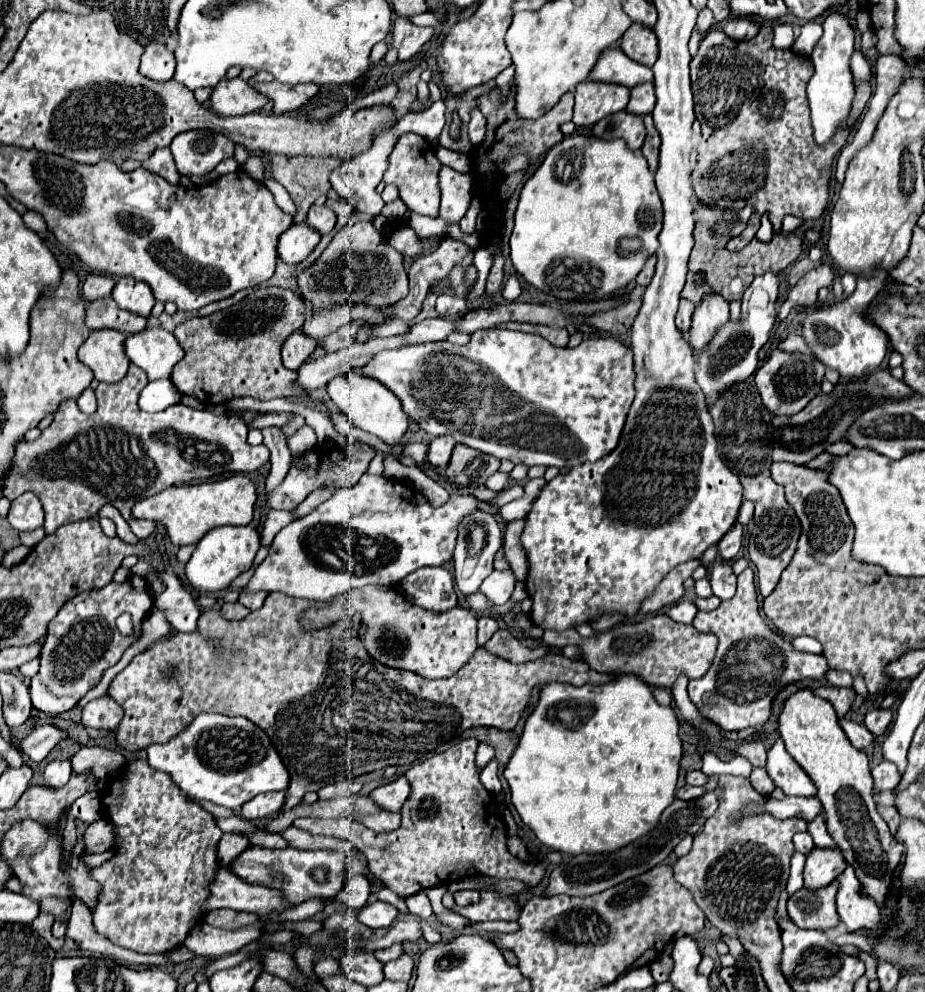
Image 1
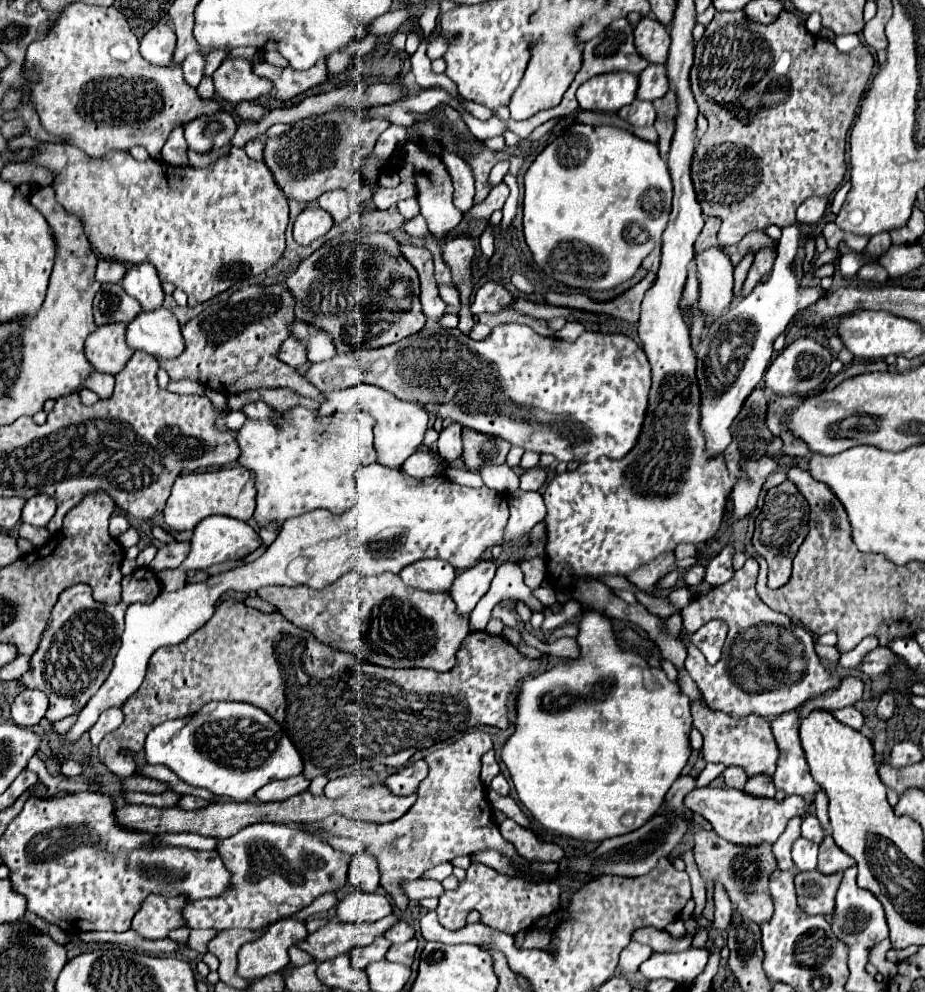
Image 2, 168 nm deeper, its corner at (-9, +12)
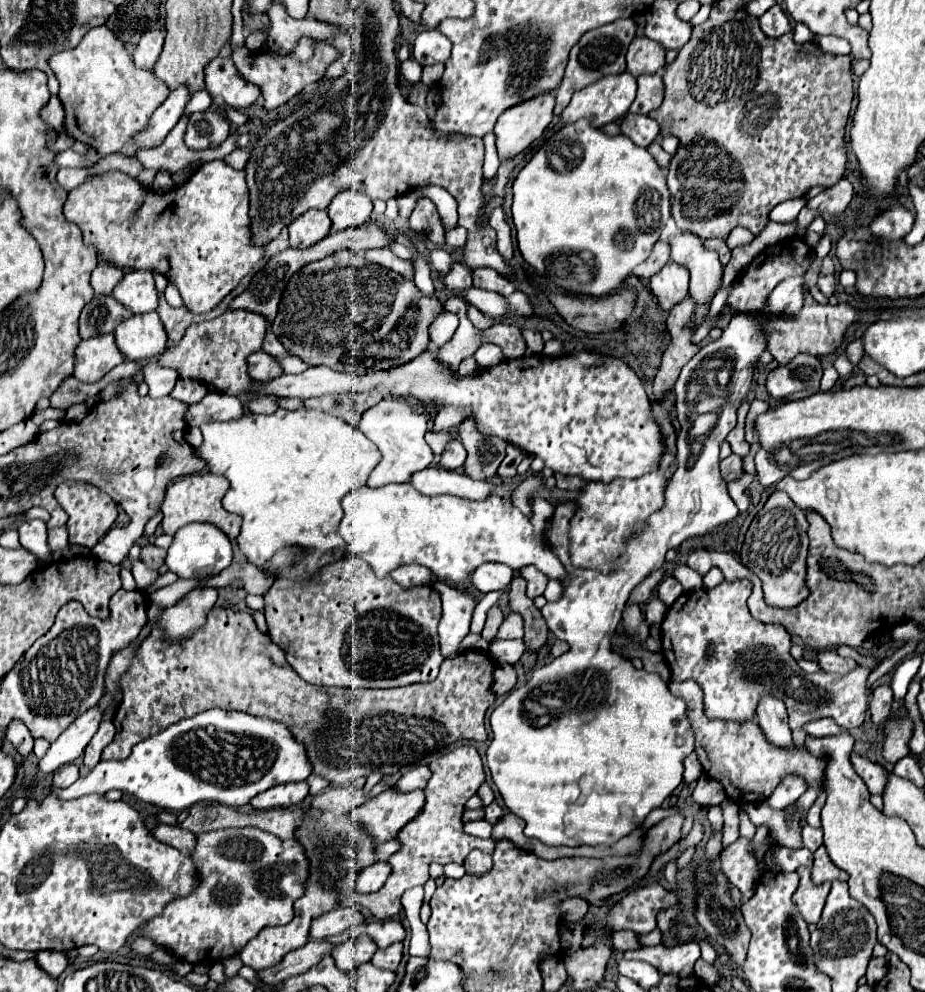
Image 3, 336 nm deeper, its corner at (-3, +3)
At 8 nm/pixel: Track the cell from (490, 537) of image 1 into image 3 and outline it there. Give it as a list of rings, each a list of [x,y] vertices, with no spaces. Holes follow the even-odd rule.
[[[438,580],[434,586],[442,598],[442,620],[438,626],[440,650],[448,658],[458,652],[462,640],[470,632],[470,620],[476,606],[474,594],[470,590],[460,590],[456,586],[442,586]]]

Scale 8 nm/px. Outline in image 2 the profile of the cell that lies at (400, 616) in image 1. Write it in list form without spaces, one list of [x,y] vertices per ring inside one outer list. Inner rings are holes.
[[[360,571],[344,573],[336,583],[324,589],[310,589],[306,585],[298,587],[262,587],[258,595],[268,603],[276,605],[278,611],[296,627],[310,631],[320,643],[336,649],[358,655],[362,661],[392,667],[392,669],[414,669],[426,667],[434,671],[448,671],[456,663],[456,651],[460,649],[462,639],[470,633],[468,619],[456,615],[456,605],[448,593],[428,593],[414,587],[406,587],[400,575],[384,573],[364,577]]]

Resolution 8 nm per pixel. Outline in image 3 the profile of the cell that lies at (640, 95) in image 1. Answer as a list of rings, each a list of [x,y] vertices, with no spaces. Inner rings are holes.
[[[660,74],[638,76],[638,94],[630,106],[630,112],[648,114],[650,110],[662,104],[662,96],[664,96],[664,82]]]

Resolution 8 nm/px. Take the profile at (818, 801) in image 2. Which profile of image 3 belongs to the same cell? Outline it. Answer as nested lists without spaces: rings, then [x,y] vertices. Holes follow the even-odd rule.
[[[820,792],[818,794],[818,798],[816,798],[816,802],[812,804],[812,808],[808,810],[808,816],[806,816],[806,822],[812,826],[812,828],[820,828],[820,810],[822,810],[822,804],[826,802],[826,798],[824,798],[826,794],[824,792]]]

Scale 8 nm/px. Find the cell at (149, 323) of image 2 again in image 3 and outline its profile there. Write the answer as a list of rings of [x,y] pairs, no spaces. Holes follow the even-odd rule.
[[[156,312],[136,314],[124,320],[116,332],[116,344],[128,360],[148,360],[166,350],[168,334]]]

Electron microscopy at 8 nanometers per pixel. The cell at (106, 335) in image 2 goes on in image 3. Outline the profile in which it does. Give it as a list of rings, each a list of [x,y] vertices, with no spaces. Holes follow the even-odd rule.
[[[102,334],[82,340],[76,348],[74,376],[80,382],[98,382],[114,366],[122,364],[124,356],[116,346],[114,334]]]

